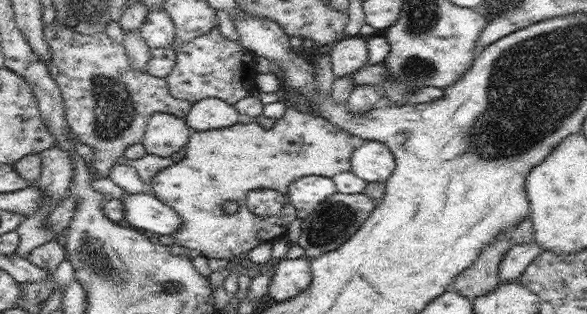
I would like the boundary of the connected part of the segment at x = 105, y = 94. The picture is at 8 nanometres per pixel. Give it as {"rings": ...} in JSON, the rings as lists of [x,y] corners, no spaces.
{"rings":[[[54,20],[44,29],[50,60],[46,62],[50,76],[56,81],[65,106],[65,117],[72,134],[80,142],[94,148],[94,166],[104,177],[109,176],[117,158],[124,156],[125,150],[136,143],[142,143],[149,118],[156,112],[173,114],[185,119],[193,103],[174,98],[169,91],[165,77],[154,76],[131,65],[125,46],[116,44],[105,32],[80,34],[71,27]]]}

